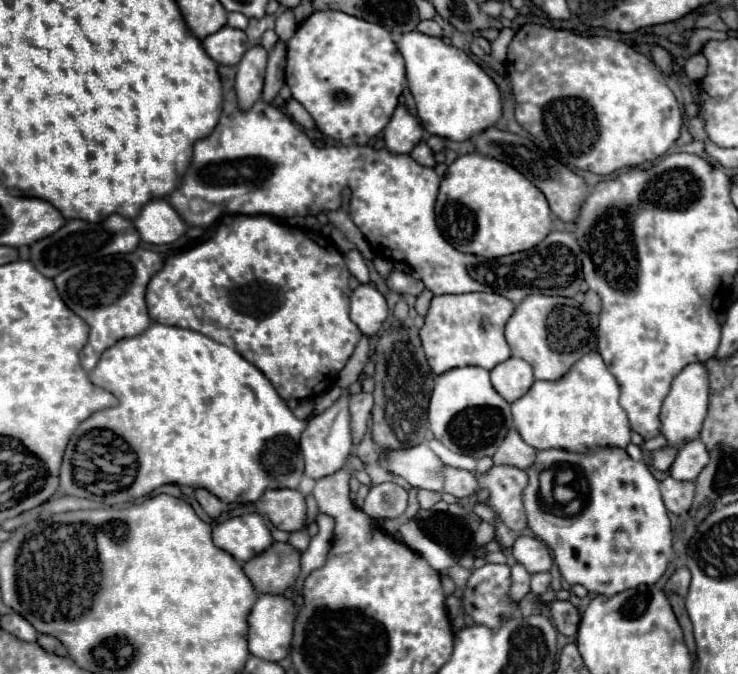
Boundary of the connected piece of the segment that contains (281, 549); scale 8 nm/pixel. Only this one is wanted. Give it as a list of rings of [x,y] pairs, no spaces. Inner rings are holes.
[[[273,543],[265,553],[243,563],[243,571],[257,593],[283,595],[295,585],[301,555],[289,543]]]

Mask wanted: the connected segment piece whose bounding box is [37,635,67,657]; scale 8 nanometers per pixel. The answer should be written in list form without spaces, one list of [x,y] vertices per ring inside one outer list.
[[[39,635],[37,643],[39,643],[47,653],[55,653],[55,655],[59,655],[59,657],[65,657],[65,655],[67,655],[65,647],[63,647],[55,637],[51,637],[51,635]]]

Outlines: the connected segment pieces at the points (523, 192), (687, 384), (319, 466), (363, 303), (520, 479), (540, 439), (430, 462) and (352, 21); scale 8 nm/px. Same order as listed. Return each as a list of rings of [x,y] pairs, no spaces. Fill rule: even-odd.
[[[481,153],[461,155],[449,165],[441,181],[435,217],[439,231],[455,249],[487,259],[535,247],[547,237],[553,223],[547,199],[527,177]]]
[[[697,361],[687,365],[671,383],[671,391],[663,401],[661,407],[661,433],[667,437],[669,445],[685,445],[689,441],[693,441],[695,437],[699,437],[701,431],[701,423],[707,415],[707,393],[709,393],[709,385],[707,385],[707,367],[705,363]]]
[[[373,359],[367,361],[367,365],[363,367],[359,379],[355,383],[351,383],[347,389],[343,389],[343,395],[329,407],[325,409],[323,413],[311,417],[307,421],[307,429],[303,431],[301,435],[301,453],[305,457],[305,475],[311,477],[311,479],[323,479],[335,471],[339,471],[347,457],[351,455],[353,451],[353,441],[351,441],[351,413],[349,413],[349,397],[355,395],[355,393],[361,393],[361,383],[365,377],[371,377],[375,373],[375,363]]]
[[[359,285],[351,293],[351,319],[363,335],[375,335],[387,319],[387,301],[371,285]]]
[[[493,465],[489,473],[477,475],[477,479],[479,487],[489,491],[487,503],[501,521],[513,531],[525,529],[527,513],[523,509],[523,489],[527,487],[527,473],[509,465]]]
[[[597,351],[583,355],[559,381],[535,381],[521,399],[511,403],[511,411],[517,433],[537,451],[557,447],[589,453],[597,447],[625,449],[631,441],[627,413],[619,405],[619,385]]]
[[[427,443],[381,455],[379,463],[387,471],[403,477],[413,487],[431,491],[443,489],[443,477],[439,477],[439,469],[443,469],[445,463],[429,449]]]
[[[317,11],[305,19],[287,41],[285,77],[293,99],[309,111],[321,133],[341,145],[365,145],[385,129],[399,103],[405,85],[405,63],[391,39],[391,33],[381,25],[371,25],[369,21],[339,11]]]

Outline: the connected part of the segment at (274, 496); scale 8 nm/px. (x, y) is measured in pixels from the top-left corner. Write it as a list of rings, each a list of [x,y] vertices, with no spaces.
[[[269,489],[255,503],[271,523],[281,531],[301,531],[305,529],[305,497],[297,489]]]

